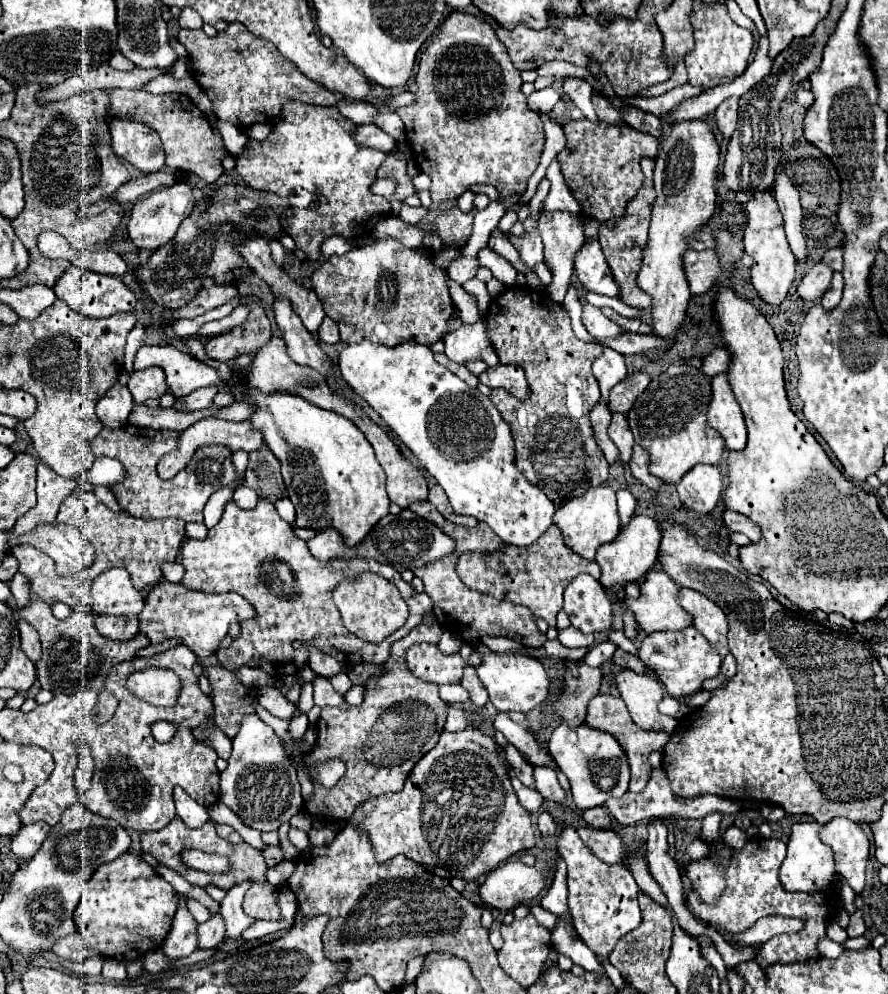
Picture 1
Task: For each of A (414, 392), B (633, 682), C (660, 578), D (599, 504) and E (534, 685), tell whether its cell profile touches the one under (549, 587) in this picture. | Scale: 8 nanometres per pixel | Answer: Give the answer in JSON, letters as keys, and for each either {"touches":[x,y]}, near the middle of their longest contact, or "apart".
{"A":{"touches":[530,543]},"B":"apart","C":"apart","D":{"touches":[569,546]},"E":"apart"}

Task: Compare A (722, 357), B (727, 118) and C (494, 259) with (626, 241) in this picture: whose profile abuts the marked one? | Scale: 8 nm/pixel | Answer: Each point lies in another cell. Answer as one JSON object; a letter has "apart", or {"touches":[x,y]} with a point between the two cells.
{"A":"apart","B":"apart","C":"apart"}

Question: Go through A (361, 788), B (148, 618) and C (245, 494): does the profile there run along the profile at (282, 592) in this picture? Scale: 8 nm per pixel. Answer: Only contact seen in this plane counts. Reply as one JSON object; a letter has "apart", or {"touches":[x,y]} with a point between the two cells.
{"A":{"touches":[398,639]},"B":{"touches":[223,592]},"C":{"touches":[242,507]}}

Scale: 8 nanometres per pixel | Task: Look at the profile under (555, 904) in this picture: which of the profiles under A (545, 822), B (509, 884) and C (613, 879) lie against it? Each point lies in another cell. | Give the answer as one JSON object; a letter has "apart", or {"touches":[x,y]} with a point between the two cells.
{"A":"apart","B":{"touches":[547,888]},"C":{"touches":[566,881]}}

